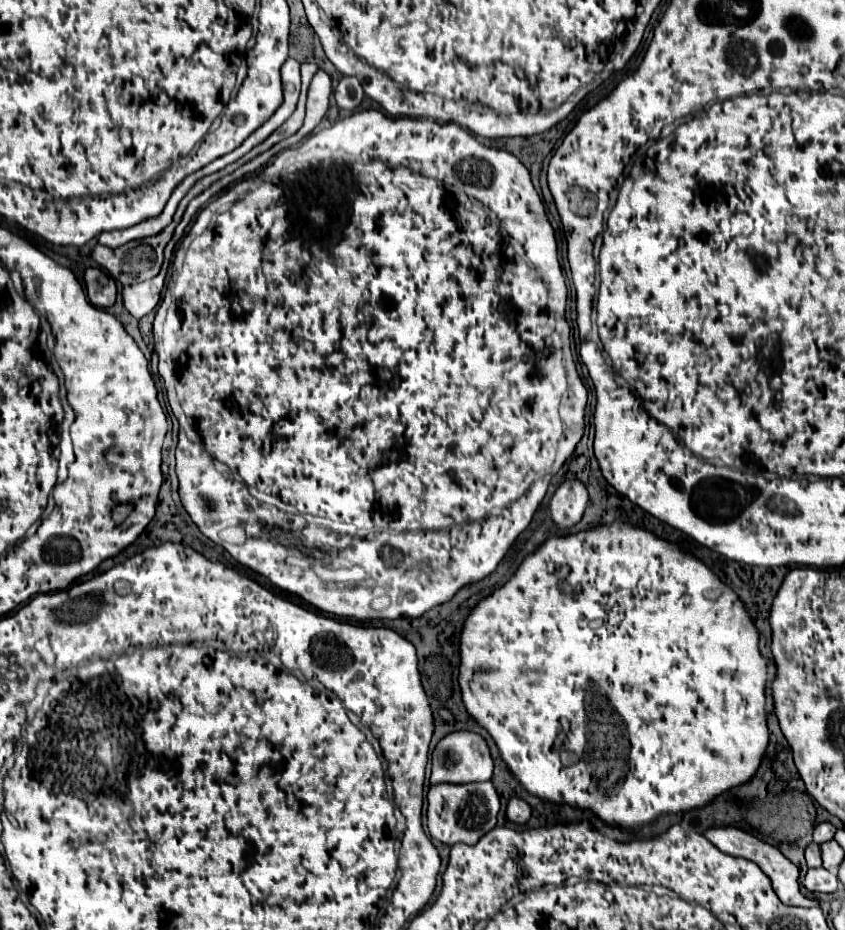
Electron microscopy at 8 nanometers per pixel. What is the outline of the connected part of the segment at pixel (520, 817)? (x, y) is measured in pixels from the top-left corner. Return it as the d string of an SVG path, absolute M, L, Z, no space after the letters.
M513 797L507 805L507 819L517 825L523 825L529 821L529 817L531 817L531 807L525 801Z

